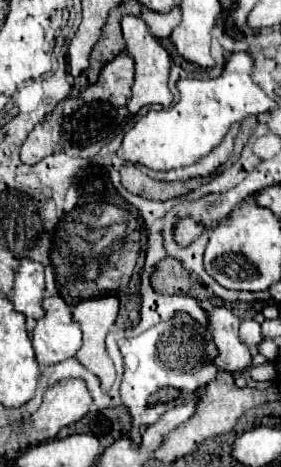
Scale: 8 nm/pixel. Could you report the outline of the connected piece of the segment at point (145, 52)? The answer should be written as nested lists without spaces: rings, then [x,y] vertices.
[[[123,16],[123,36],[125,36],[125,44],[127,44],[127,52],[133,56],[135,60],[135,84],[133,84],[133,98],[128,104],[130,116],[134,116],[149,104],[161,104],[163,108],[169,108],[169,104],[173,102],[173,94],[167,86],[169,80],[169,68],[171,68],[171,56],[169,52],[159,44],[159,40],[155,36],[151,36],[147,24],[137,18],[137,16]]]

